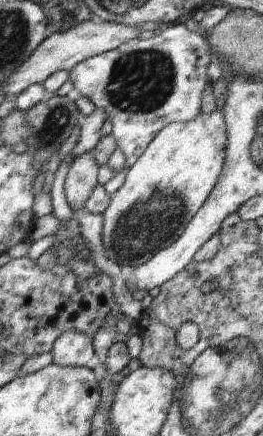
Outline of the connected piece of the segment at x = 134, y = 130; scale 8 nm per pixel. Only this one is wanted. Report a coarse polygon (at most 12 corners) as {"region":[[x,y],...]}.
{"region":[[177,22],[74,65],[130,168],[202,113],[213,60]]}

